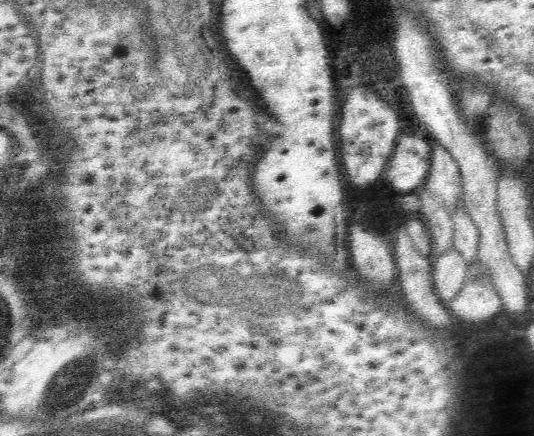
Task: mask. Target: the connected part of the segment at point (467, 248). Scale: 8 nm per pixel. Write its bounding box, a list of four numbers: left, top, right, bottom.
[451,207,479,265]

